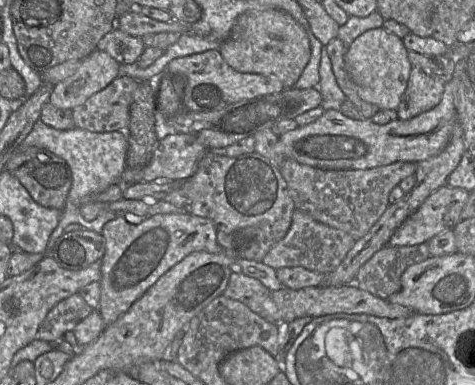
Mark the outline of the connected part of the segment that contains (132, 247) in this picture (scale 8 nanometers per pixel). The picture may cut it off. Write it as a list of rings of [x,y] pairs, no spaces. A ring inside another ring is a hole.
[[[127,214],[108,221],[101,232],[105,239],[105,253],[101,259],[100,300],[97,311],[106,327],[115,322],[121,315],[140,299],[157,280],[187,255],[206,251],[219,253],[222,247],[217,242],[217,230],[214,222],[205,217],[185,214],[157,214],[151,217],[138,217]]]

